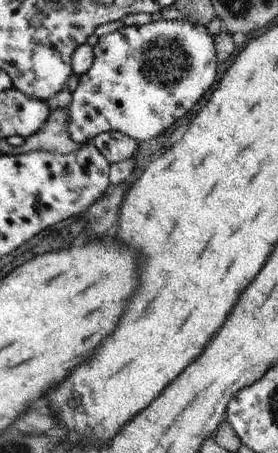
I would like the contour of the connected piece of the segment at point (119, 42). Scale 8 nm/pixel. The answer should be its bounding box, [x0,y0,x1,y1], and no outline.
[68,18,216,145]

